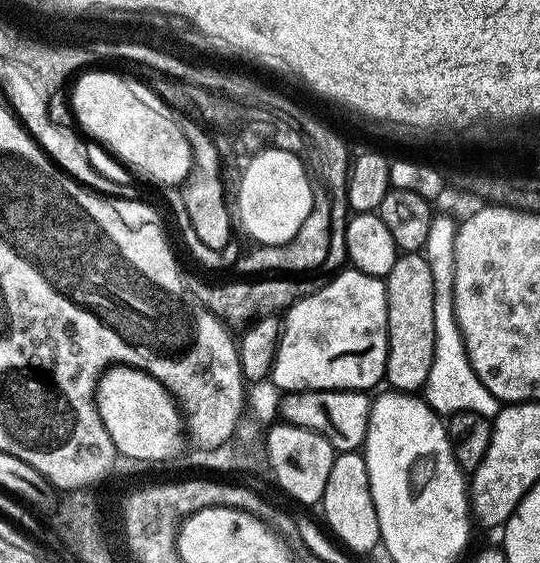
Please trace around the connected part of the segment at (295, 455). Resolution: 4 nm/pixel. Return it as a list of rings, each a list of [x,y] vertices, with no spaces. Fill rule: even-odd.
[[[279,422],[271,430],[269,428],[265,439],[268,465],[270,468],[272,466],[275,478],[284,492],[301,504],[318,505],[337,455],[333,445],[318,433],[286,422]]]

